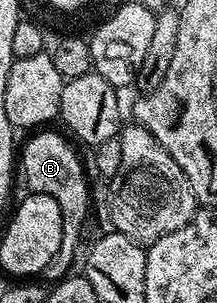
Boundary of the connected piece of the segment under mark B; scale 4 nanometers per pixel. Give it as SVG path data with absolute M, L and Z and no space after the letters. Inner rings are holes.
M42 129L34 135L26 144L20 147L20 171L22 167L22 179L26 182L26 191L35 195L47 195L60 205L60 217L62 218L62 240L56 257L41 273L41 278L47 284L53 285L69 276L78 255L78 242L82 239L82 226L86 223L86 214L90 211L91 184L86 178L86 171L82 166L79 152L70 148L71 140L65 134L57 135L54 129Z

